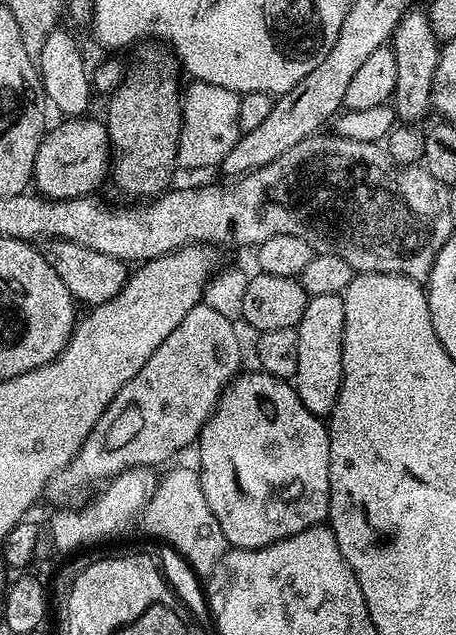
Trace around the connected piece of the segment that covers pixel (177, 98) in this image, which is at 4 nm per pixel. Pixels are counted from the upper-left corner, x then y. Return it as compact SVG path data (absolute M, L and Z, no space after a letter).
M157 41L144 44L141 60L125 72L124 79L116 91L108 96L109 119L104 120L109 130L109 145L111 148L111 183L114 183L129 201L149 201L170 190L173 174L179 171L177 164L177 146L180 143L182 122L182 84L177 84L179 64L177 56L168 46Z

